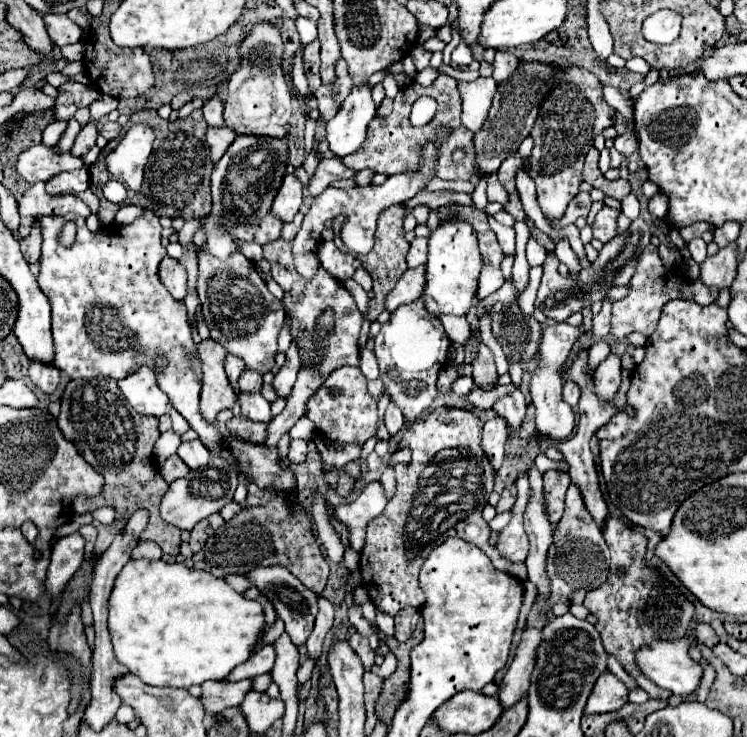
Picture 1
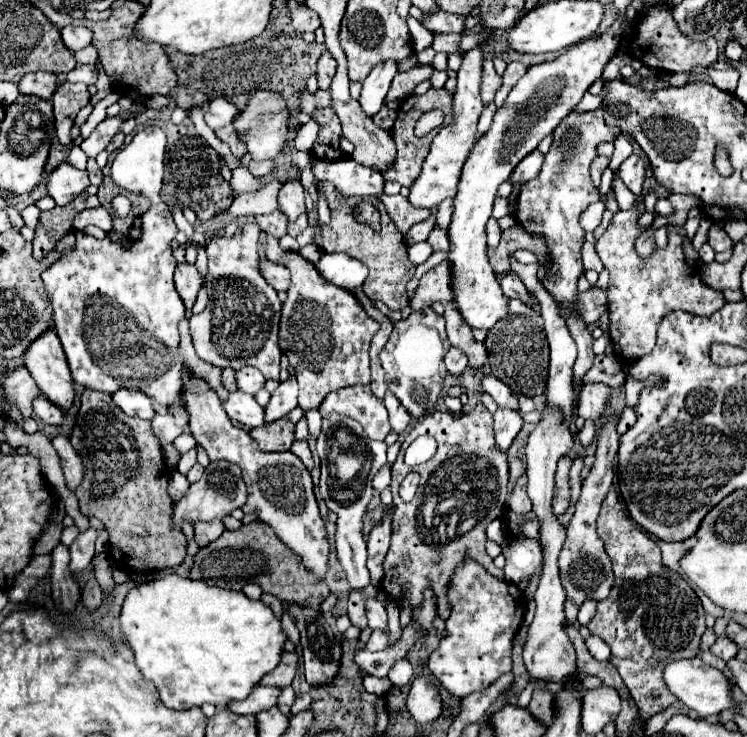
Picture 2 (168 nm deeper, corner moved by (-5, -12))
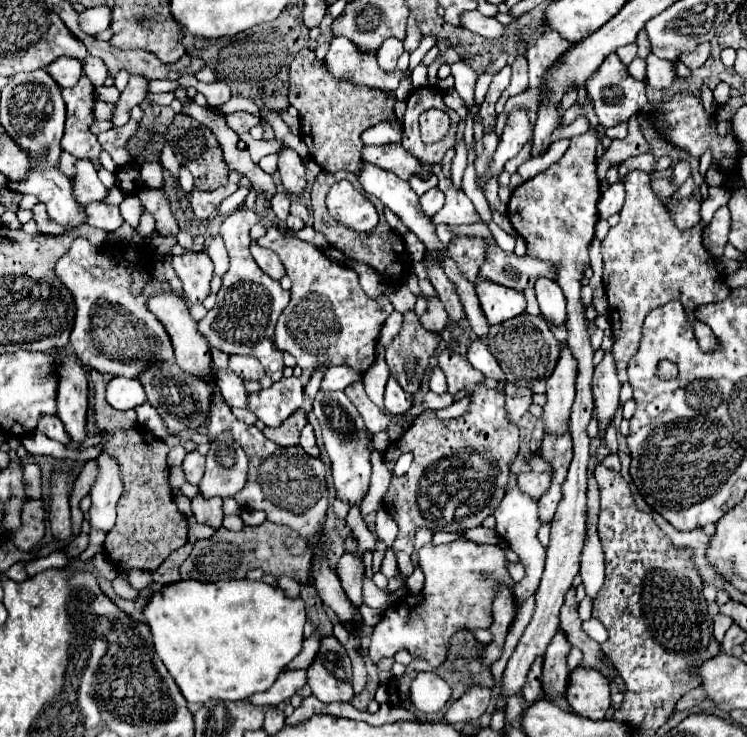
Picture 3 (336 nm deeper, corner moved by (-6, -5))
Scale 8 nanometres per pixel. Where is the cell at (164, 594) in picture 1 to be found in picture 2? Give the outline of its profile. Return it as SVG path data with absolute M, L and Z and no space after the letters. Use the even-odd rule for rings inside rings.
M175 574L137 584L129 590L121 610L121 628L125 642L135 652L135 662L143 672L143 678L157 686L163 704L173 710L189 710L191 706L203 706L205 702L227 706L231 700L245 700L263 676L281 662L283 646L287 642L281 620L261 600L249 600L243 592L221 590Z

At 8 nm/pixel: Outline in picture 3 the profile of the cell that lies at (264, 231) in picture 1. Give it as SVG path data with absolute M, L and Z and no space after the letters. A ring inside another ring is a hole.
M276 193L274 197L272 197L272 209L274 209L274 213L276 213L276 217L280 219L280 221L286 221L286 217L288 217L288 207L290 207L290 197L286 195L286 193Z

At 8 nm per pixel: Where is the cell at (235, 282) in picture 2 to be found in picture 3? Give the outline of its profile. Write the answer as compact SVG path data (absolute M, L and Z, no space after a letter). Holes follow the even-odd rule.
M236 209L224 217L220 223L220 237L224 239L230 269L222 277L222 287L216 295L216 305L208 315L198 321L200 335L208 341L212 349L220 349L228 355L254 355L260 359L268 377L278 381L282 377L282 351L274 345L274 327L290 301L290 293L280 287L280 283L268 277L250 255L250 227L258 223L258 217L252 209Z

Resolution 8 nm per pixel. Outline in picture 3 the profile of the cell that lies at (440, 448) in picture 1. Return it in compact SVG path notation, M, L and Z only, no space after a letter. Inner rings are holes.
M442 351L438 355L438 365L446 375L448 391L466 389L472 395L470 411L458 419L438 419L436 411L426 409L416 419L414 425L398 439L392 441L384 463L392 471L396 459L412 451L414 461L406 475L392 475L388 493L384 495L384 509L394 517L400 527L392 549L398 559L398 571L408 577L414 571L414 533L418 527L428 527L432 531L466 531L470 527L482 525L488 515L494 515L496 507L504 499L506 483L510 477L510 461L518 453L518 427L508 425L504 409L504 393L496 389L482 387L482 373L478 373L464 355L454 351ZM448 501L456 501L456 517L450 521L444 515Z

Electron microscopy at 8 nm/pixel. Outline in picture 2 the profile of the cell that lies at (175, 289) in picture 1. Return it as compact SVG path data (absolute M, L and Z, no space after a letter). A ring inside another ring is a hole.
M187 262L177 264L175 286L177 286L177 292L179 292L185 308L191 310L197 300L197 292L203 286L203 276L197 272L197 268L193 264L187 264Z

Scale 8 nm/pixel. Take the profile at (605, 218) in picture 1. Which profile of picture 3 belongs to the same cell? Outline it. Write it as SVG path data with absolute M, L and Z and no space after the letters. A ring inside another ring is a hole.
M634 169L624 179L626 201L620 211L620 223L610 227L606 239L602 241L602 257L604 257L604 289L608 297L608 317L614 333L612 355L618 369L618 379L622 383L628 381L626 365L636 355L642 339L642 323L646 315L666 305L668 301L680 301L694 328L694 335L702 351L716 351L720 347L718 337L710 327L694 317L698 305L724 301L730 295L730 289L714 269L714 257L702 245L702 227L678 229L670 217L670 211L660 205L660 199L654 195L650 187L650 177L646 171Z

